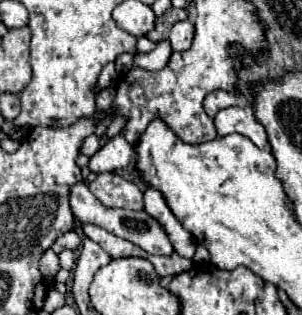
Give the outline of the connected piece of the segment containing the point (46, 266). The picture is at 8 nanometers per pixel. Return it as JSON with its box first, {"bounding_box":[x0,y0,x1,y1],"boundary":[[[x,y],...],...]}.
{"bounding_box":[39,249,59,281],"boundary":[[[47,249],[43,253],[43,257],[39,259],[39,271],[41,271],[41,275],[43,275],[45,281],[53,281],[53,277],[57,275],[57,271],[59,271],[59,259],[57,259],[57,255],[51,249]]]}

